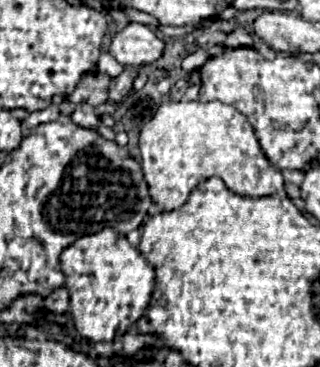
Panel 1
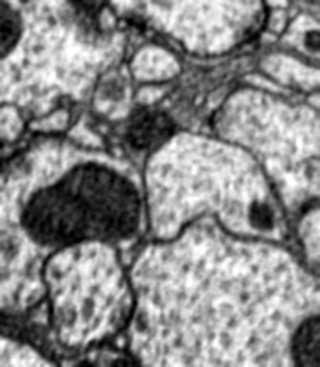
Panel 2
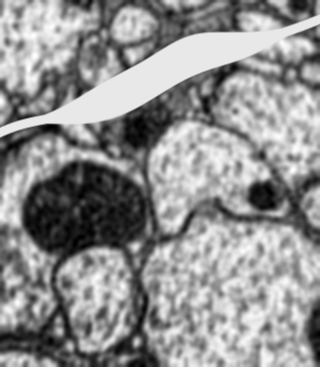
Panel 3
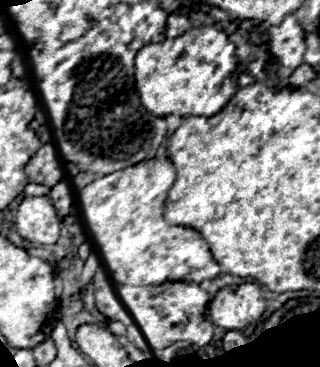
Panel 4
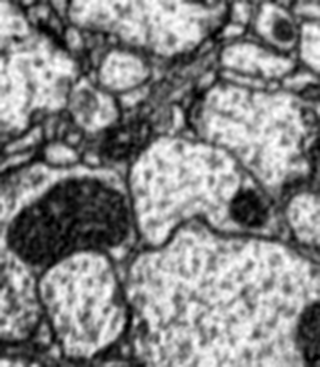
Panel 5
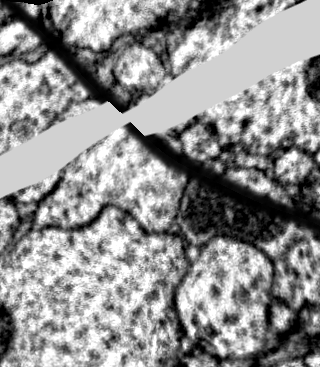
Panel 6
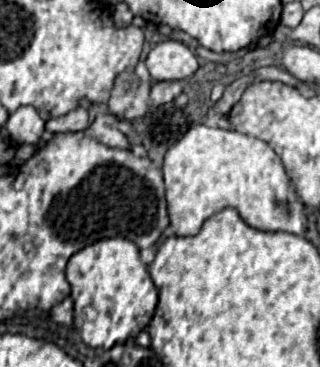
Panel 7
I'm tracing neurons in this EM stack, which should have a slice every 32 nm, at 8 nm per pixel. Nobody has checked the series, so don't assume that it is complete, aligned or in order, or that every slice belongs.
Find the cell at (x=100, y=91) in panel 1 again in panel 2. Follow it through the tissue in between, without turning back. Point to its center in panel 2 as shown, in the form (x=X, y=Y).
(x=113, y=100)

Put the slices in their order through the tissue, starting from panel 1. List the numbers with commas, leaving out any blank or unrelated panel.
1, 6, 4, 7, 2, 3, 5

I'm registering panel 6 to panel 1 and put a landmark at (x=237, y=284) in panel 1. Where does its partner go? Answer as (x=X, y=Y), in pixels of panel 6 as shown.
(x=92, y=311)

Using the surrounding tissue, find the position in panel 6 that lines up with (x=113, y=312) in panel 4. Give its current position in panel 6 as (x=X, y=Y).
(x=48, y=58)

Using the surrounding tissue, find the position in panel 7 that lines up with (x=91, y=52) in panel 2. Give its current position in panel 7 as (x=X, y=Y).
(x=107, y=50)

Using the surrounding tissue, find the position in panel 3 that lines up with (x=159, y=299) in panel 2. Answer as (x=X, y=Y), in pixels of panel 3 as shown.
(x=169, y=292)

